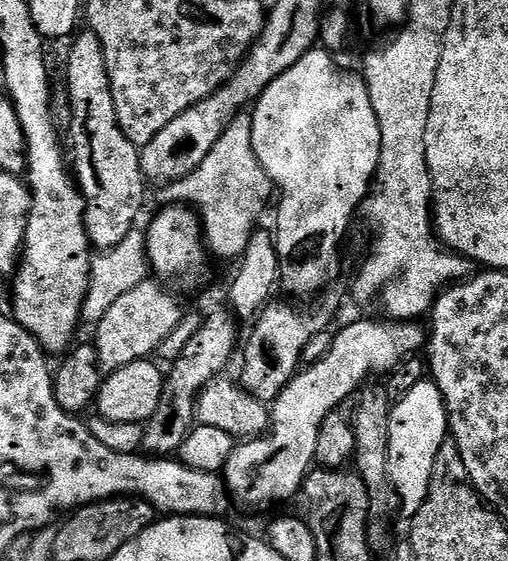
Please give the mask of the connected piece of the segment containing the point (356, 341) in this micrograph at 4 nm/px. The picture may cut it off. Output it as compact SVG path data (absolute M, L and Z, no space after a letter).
M364 319L361 323L352 323L349 327L344 327L341 329L337 335L333 334L331 336L330 342L328 344L328 352L317 360L316 363L309 363L303 368L299 373L297 373L294 378L286 385L286 389L282 389L282 393L278 396L273 403L270 405L270 422L268 424L268 430L264 432L263 435L241 442L239 445L233 446L230 457L226 461L224 470L222 472L222 478L224 483L228 487L228 494L233 500L236 499L244 507L268 507L271 503L284 503L287 499L292 499L301 494L302 488L304 486L304 479L308 475L308 472L312 470L314 464L316 463L316 450L318 449L318 429L322 425L322 421L326 421L326 417L333 414L337 410L336 407L340 402L343 401L347 395L355 396L357 392L361 390L369 382L368 379L371 375L381 375L381 377L387 376L395 367L398 366L403 359L415 356L417 353L423 352L426 347L426 331L425 328L420 328L421 325L416 321L383 321L384 323L371 323L370 320Z

